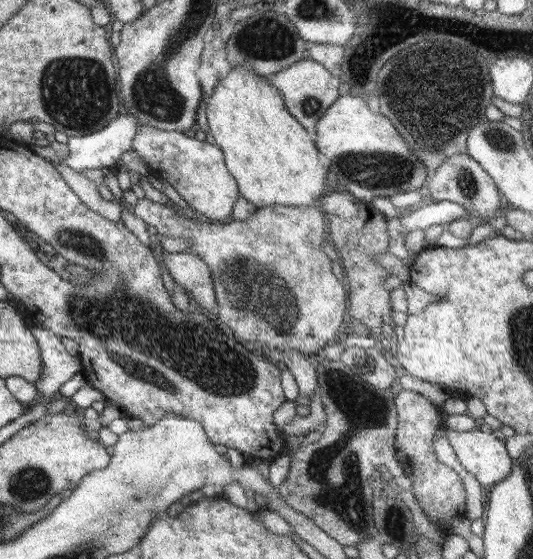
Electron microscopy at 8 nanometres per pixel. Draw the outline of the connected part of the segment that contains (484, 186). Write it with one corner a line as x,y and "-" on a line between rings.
467,153
451,155
443,165
437,166
433,172
433,179
429,179
424,185
427,201
450,201
467,209
467,219
475,223
491,220
495,217
495,211
499,209
499,191
489,174
481,169
473,158

